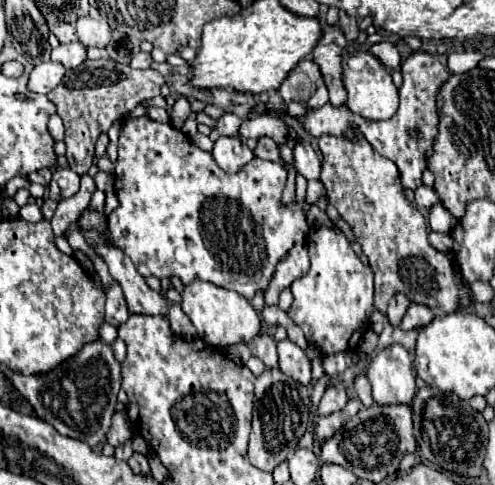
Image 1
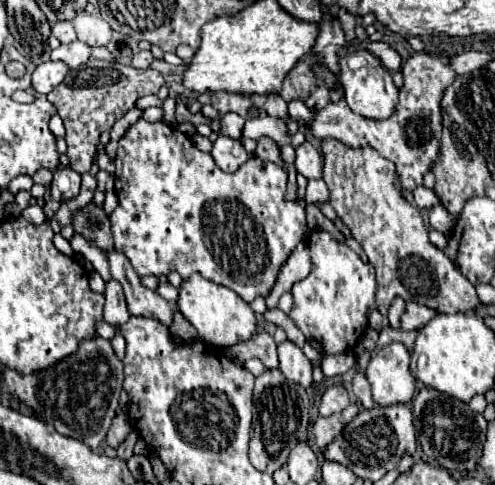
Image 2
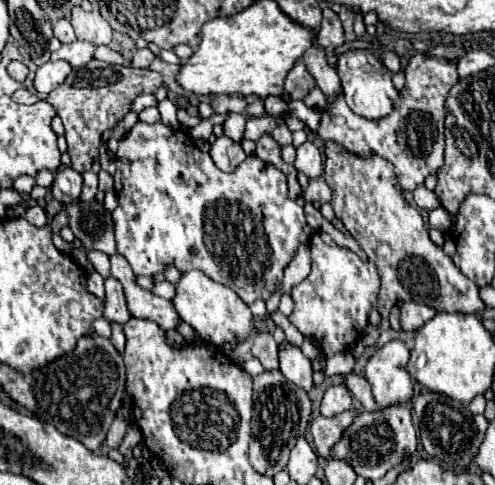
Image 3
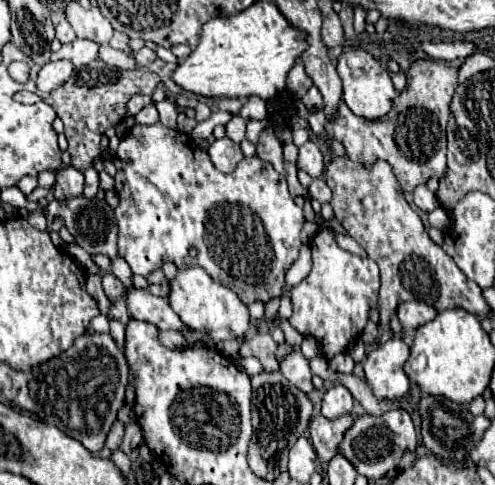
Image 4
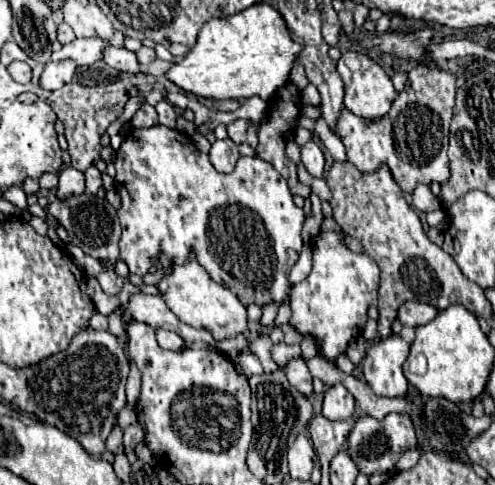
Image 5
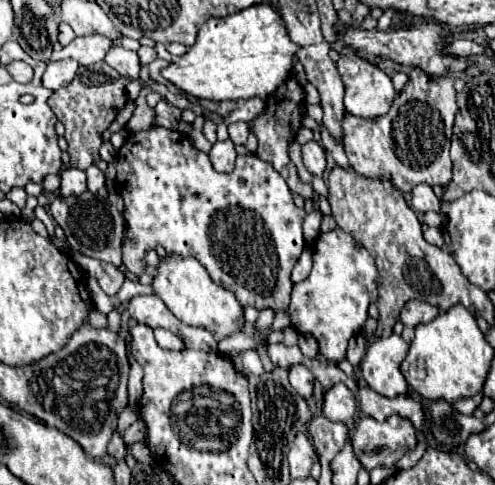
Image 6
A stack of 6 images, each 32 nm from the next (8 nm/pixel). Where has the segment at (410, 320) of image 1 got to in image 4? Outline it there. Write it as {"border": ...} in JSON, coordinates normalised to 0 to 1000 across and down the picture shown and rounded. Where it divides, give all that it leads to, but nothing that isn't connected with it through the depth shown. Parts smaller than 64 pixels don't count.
{"border":[[[816,623],[804,631],[804,656],[812,676],[840,680],[869,664],[881,652],[881,639],[857,623]]]}

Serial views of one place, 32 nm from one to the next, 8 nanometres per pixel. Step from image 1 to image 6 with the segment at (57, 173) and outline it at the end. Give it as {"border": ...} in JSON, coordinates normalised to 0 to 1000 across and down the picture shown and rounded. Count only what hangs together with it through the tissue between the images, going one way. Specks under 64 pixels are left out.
{"border":[[[133,346],[133,351],[121,355],[121,367],[125,367],[125,379],[121,379],[117,400],[125,408],[133,408],[133,404],[162,404],[174,392],[174,359],[166,351]]]}

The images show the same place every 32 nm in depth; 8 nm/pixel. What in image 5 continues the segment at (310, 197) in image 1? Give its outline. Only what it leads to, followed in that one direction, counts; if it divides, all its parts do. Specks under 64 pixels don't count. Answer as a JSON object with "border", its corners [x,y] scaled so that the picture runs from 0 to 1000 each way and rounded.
{"border":[[[634,367],[626,392],[630,392],[630,400],[638,400],[646,412],[667,412],[667,404],[671,404],[671,396],[667,396],[667,388],[659,384],[655,367]]]}

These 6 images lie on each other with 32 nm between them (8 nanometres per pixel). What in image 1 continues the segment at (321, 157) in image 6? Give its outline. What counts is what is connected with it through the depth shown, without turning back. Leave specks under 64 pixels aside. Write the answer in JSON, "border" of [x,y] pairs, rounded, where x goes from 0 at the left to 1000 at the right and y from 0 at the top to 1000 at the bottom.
{"border":[[[606,289],[594,297],[594,351],[610,359],[618,371],[642,371],[646,367],[646,326],[630,297],[622,289]]]}

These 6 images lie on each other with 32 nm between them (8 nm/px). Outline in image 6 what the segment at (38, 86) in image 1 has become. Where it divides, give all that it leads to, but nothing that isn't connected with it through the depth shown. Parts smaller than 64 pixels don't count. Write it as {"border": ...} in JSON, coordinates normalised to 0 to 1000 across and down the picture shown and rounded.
{"border":[[[121,124],[121,128],[97,128],[93,148],[85,157],[85,173],[97,186],[117,186],[129,173],[141,173],[154,157],[158,132],[149,124]]]}

